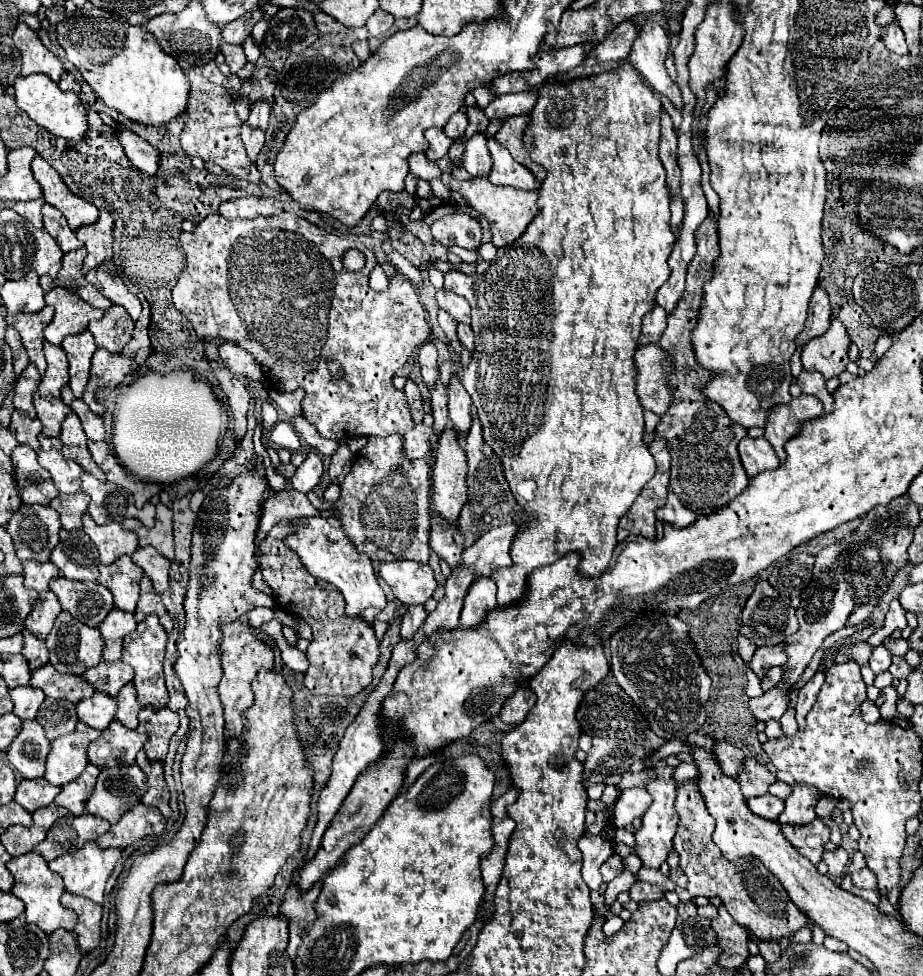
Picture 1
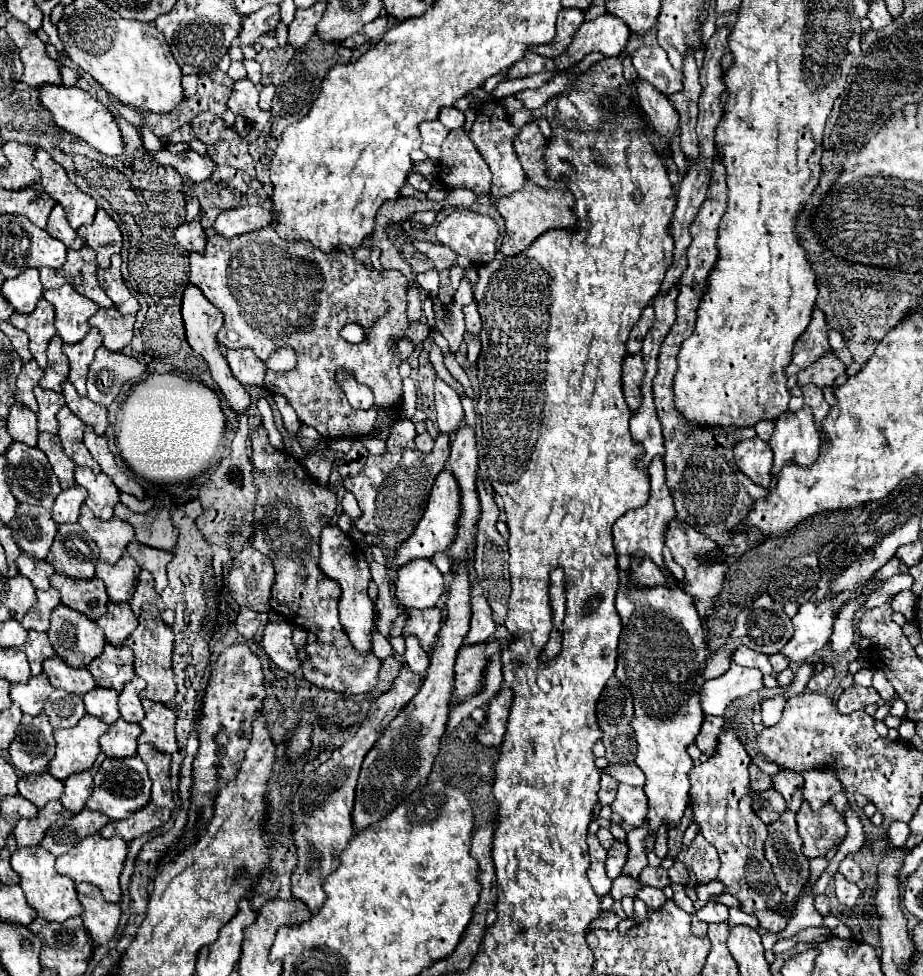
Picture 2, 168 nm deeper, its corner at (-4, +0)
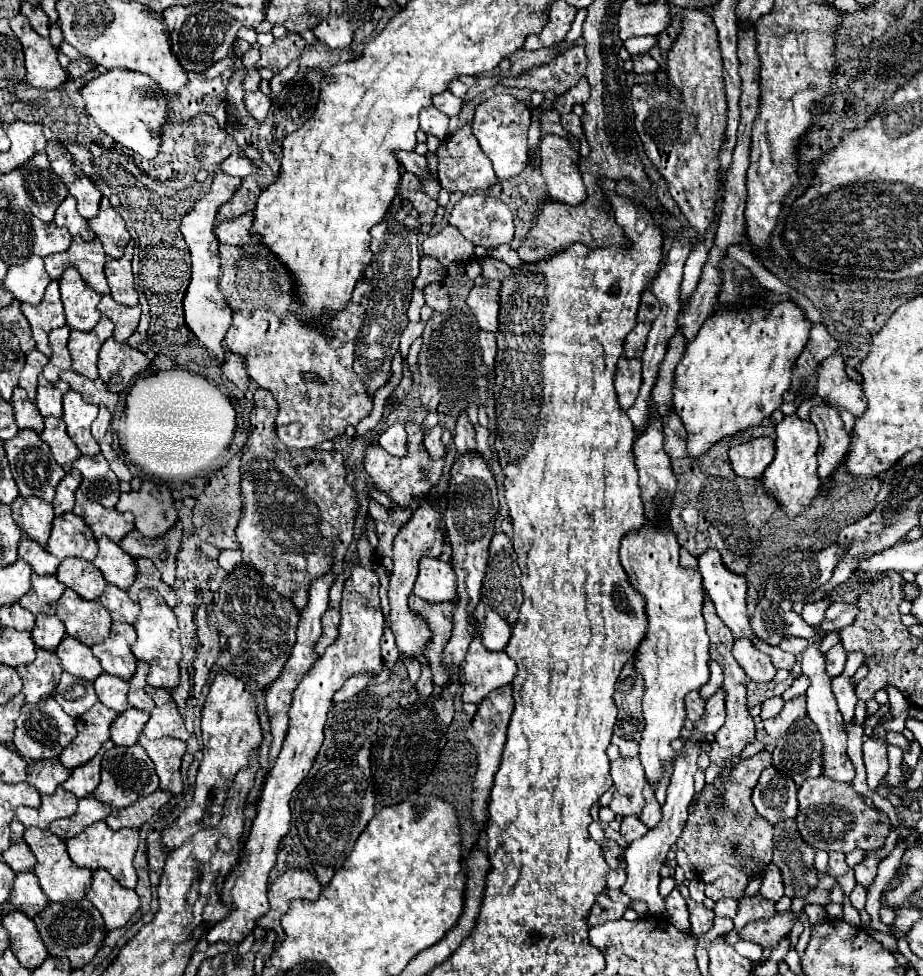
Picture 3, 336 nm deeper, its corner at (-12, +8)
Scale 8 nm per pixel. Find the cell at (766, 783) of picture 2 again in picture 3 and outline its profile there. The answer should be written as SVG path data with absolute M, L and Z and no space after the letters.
M764 750L752 758L744 758L726 780L716 778L712 786L706 786L698 794L698 802L690 810L690 818L676 840L676 846L688 854L688 860L694 864L698 878L706 884L706 896L714 902L726 896L742 898L750 880L748 874L736 868L736 860L732 860L734 842L742 844L742 860L758 858L766 864L772 860L772 826L760 818L751 800L760 772L770 764L770 754Z

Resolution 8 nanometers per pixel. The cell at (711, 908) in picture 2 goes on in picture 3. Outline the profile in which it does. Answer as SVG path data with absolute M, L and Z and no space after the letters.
M724 898L724 900L718 900L716 906L714 906L714 912L716 916L727 916L734 918L738 910L738 900L732 900L732 898Z

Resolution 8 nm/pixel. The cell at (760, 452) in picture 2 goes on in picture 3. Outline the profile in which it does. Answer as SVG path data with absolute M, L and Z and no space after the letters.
M754 438L750 442L742 442L730 448L728 458L732 464L732 470L742 478L762 478L764 468L772 462L772 456L776 454L774 438Z

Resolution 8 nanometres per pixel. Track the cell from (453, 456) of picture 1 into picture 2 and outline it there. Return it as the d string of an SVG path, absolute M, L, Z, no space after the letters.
M444 470L444 472L440 472L440 476L436 478L436 482L432 486L426 510L424 510L420 522L416 524L412 536L404 544L400 544L400 548L396 550L396 556L390 564L390 570L396 572L398 568L402 568L404 564L408 564L416 558L430 560L436 552L448 550L448 544L452 544L454 534L456 534L458 514L460 514L460 488L456 486L456 480L452 480L452 474L448 470Z

